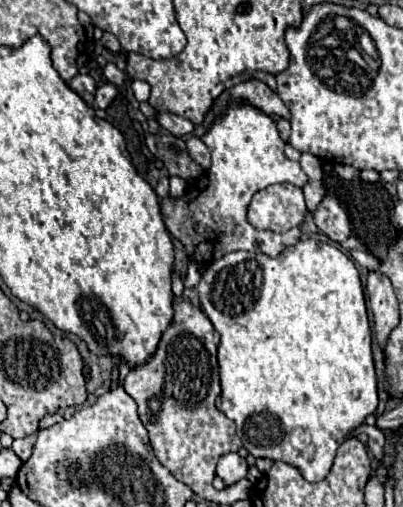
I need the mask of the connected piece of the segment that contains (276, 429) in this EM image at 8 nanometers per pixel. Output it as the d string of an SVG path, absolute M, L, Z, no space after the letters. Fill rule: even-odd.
M300 240L294 246L288 246L278 254L278 258L270 258L266 254L252 254L252 252L230 252L224 258L212 262L200 284L198 284L198 294L200 294L200 306L214 324L216 332L220 334L220 344L218 344L218 364L220 364L220 382L222 382L222 412L236 422L236 434L242 440L242 446L252 454L254 458L266 458L270 462L286 462L294 468L300 470L300 474L308 482L320 482L324 480L334 464L336 450L340 444L348 438L348 434L362 426L366 416L376 412L378 406L378 392L376 392L376 372L374 372L374 362L372 362L372 350L370 350L370 324L366 316L366 300L364 300L364 290L360 282L360 272L356 270L354 262L336 246L330 246L320 240ZM302 428L308 430L312 440L304 448L294 448L290 444L290 434L292 430Z

